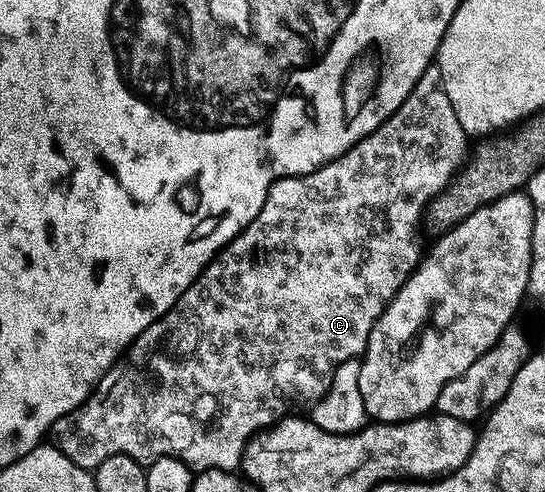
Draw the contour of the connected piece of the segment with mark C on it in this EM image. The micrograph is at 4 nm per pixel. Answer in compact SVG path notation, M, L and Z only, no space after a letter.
M432 65L425 69L423 76L417 81L417 85L413 89L413 93L409 93L409 97L405 97L405 101L401 101L401 105L395 112L388 117L385 122L379 126L373 133L369 133L361 141L357 141L357 145L353 145L341 157L337 157L333 161L329 161L325 166L319 167L313 173L308 175L288 175L286 179L279 179L271 186L269 193L265 197L265 205L261 205L261 213L257 213L257 217L253 217L253 221L241 232L232 243L225 245L219 254L207 264L207 267L193 281L193 285L189 285L189 289L185 289L185 293L181 293L179 300L173 305L173 309L169 309L169 313L165 313L157 321L153 321L153 325L149 325L149 329L145 329L134 339L131 346L123 352L123 358L110 367L101 377L101 381L91 392L91 396L82 403L77 409L73 409L65 417L61 417L55 422L53 428L54 446L65 453L65 457L69 457L69 461L73 461L78 467L94 469L101 465L107 457L112 457L113 454L127 454L131 458L140 461L150 461L159 459L162 455L168 455L174 459L180 459L182 463L194 469L196 472L201 471L230 471L234 472L236 468L242 464L243 457L246 453L247 445L250 441L262 431L270 428L273 424L279 422L280 419L286 419L292 414L294 407L306 407L311 409L316 403L325 397L330 389L331 382L334 379L335 370L343 363L350 359L359 359L363 352L367 349L367 342L370 339L370 334L373 333L373 327L377 325L377 321L381 317L384 309L391 304L393 297L401 289L401 285L405 285L405 281L410 275L417 270L420 263L425 258L425 249L423 251L423 239L419 236L419 222L425 219L425 212L428 210L428 204L432 199L436 199L438 195L447 190L447 185L456 178L457 172L464 166L467 155L467 143L469 136L465 133L465 129L461 129L461 121L457 121L457 113L453 113L453 104L449 102L449 97L445 94L443 82L441 81L441 69L438 65Z

